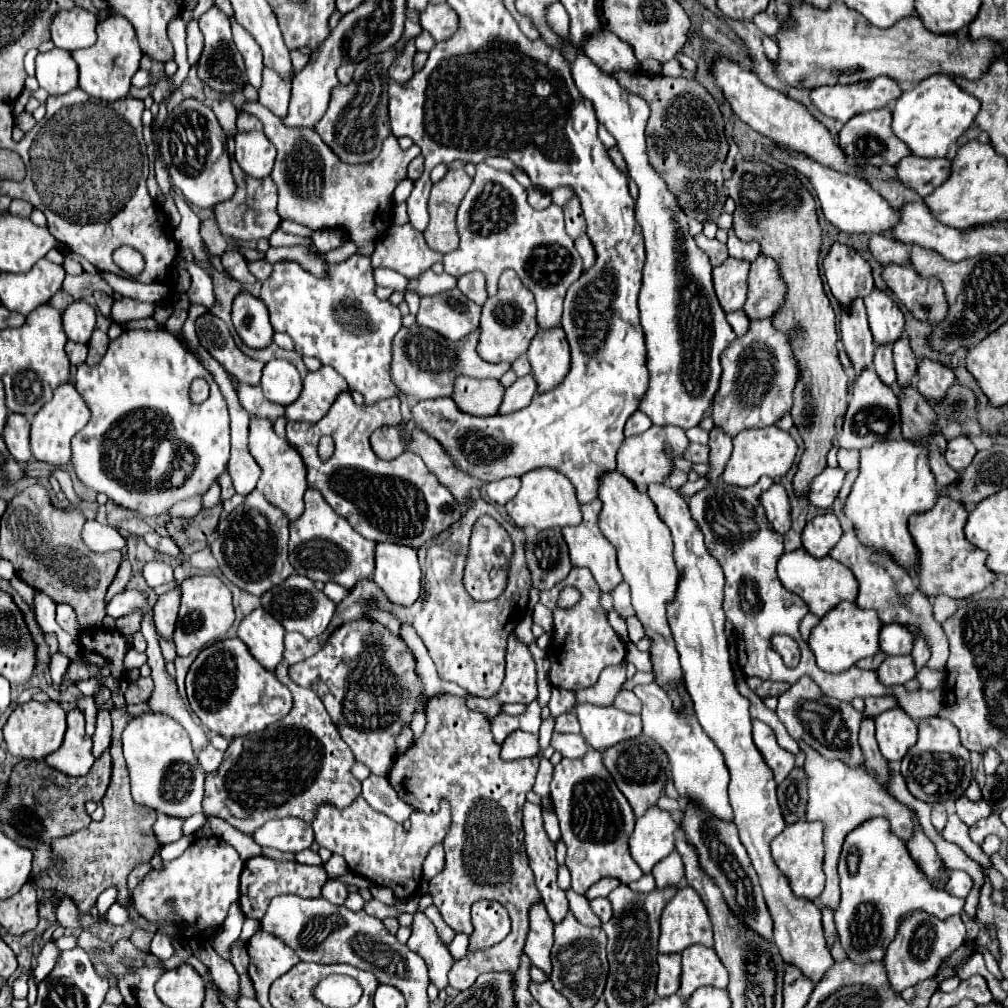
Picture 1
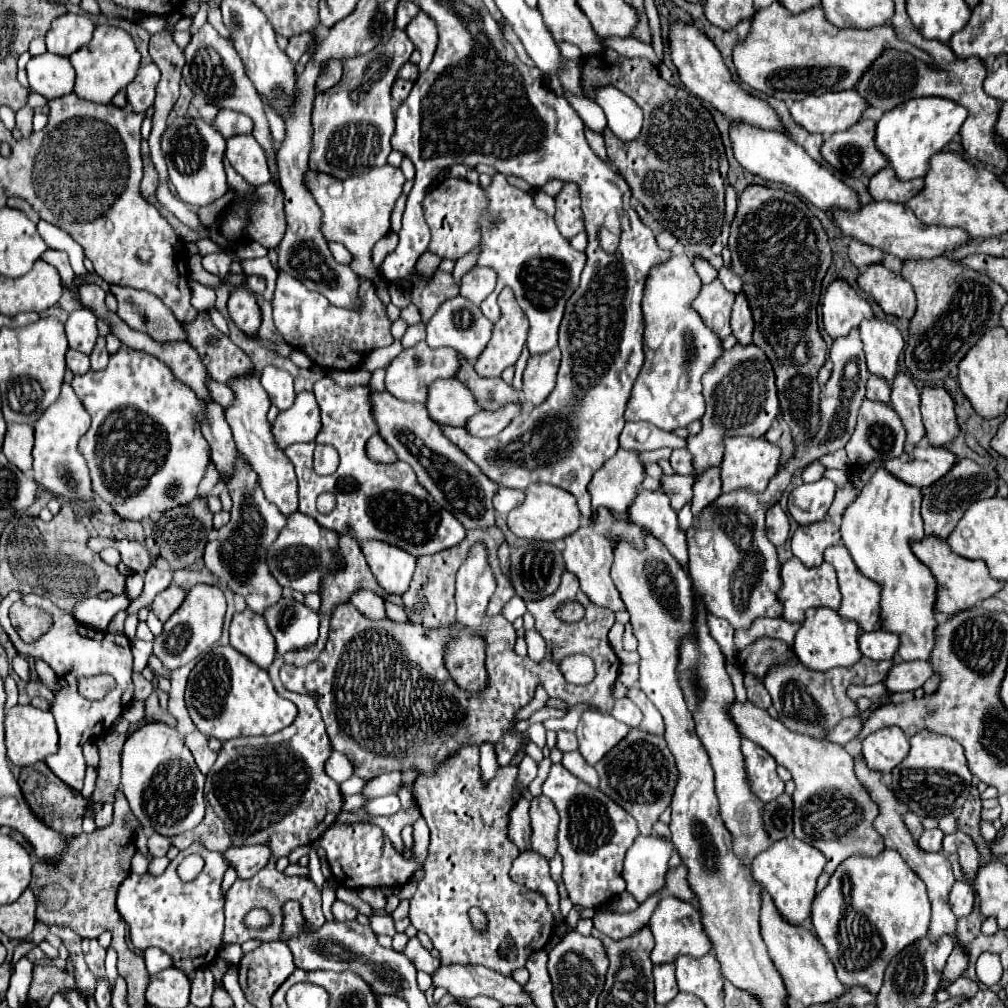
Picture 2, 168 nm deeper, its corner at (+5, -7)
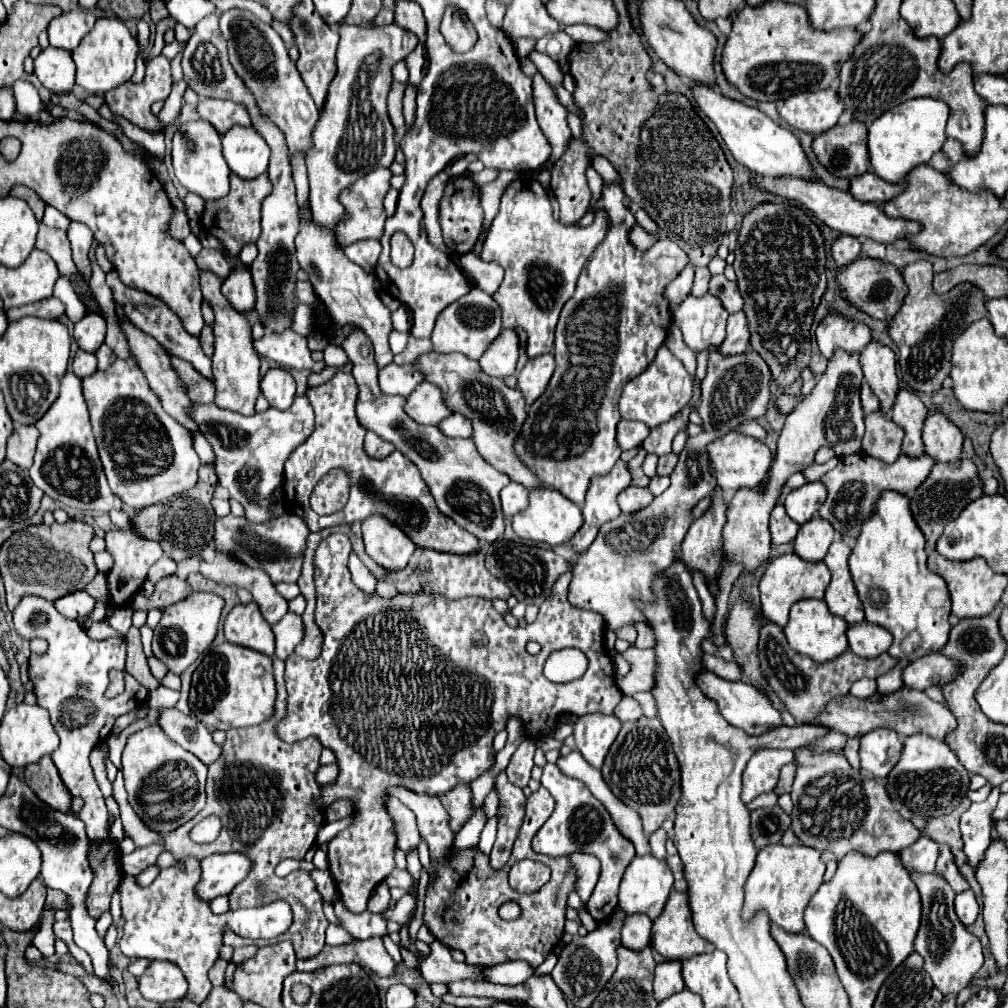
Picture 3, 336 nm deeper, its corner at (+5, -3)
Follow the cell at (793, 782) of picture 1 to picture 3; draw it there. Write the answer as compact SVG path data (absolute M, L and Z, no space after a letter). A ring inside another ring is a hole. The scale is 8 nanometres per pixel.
M779 805L751 811L751 837L757 849L769 843L779 843L789 827L791 817Z

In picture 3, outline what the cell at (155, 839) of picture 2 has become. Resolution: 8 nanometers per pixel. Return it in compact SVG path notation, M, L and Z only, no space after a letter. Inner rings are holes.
M157 841L153 845L135 849L129 855L123 855L123 871L129 875L139 875L147 865L153 865L157 861L161 851L163 851L163 845L161 841Z

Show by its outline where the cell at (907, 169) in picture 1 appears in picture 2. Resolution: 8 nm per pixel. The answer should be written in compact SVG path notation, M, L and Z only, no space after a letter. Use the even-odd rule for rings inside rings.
M883 167L879 173L875 173L869 179L869 193L875 201L893 201L893 203L905 203L917 193L911 193L913 181L901 181L895 177L891 167Z

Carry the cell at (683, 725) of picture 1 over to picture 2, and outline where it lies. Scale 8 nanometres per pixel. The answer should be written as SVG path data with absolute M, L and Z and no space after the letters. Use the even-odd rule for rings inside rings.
M635 685L629 689L627 697L643 711L643 721L641 721L641 729L647 733L657 733L663 735L663 719L661 713L655 709L655 705L645 697L645 693L641 693L641 689Z

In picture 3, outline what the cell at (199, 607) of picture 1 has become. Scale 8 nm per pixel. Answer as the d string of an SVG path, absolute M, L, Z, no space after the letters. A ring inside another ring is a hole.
M191 593L187 599L183 599L177 605L171 605L163 611L163 617L159 625L155 627L153 635L153 653L159 661L163 661L173 673L183 673L215 639L219 617L223 611L223 597L215 593Z

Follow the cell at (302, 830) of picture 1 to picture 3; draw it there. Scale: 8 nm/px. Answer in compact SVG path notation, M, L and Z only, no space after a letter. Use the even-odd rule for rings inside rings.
M217 853L201 861L201 881L197 893L201 899L215 899L217 895L229 895L231 889L241 883L253 869L253 859L245 853Z

